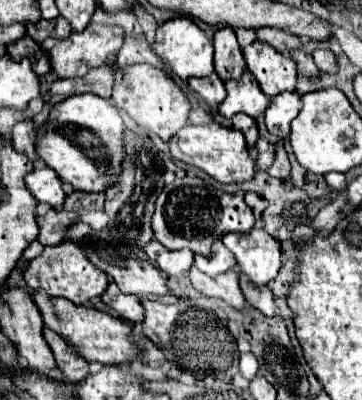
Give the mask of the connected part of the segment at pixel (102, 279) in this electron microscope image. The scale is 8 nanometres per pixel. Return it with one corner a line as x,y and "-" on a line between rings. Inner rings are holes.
65,239
65,241
61,241
59,245
53,245
53,247
47,245
45,251
27,265
27,269
23,271
23,277
25,277
25,283
33,291
45,291
51,297
65,297
75,305
85,305
93,297
103,295
105,287
109,285
107,273
97,269
85,257
85,253
75,243
71,243
69,239

